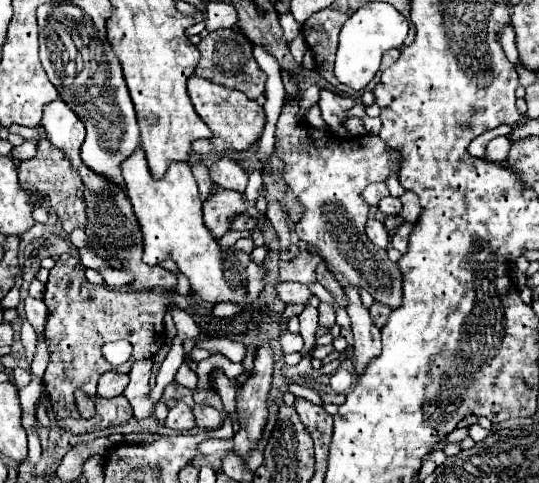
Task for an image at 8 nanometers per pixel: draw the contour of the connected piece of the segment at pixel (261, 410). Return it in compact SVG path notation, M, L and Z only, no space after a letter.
M263 341L261 347L257 347L257 353L255 353L255 367L253 367L253 373L251 377L243 383L243 391L241 395L237 397L237 413L239 413L239 423L241 423L241 429L229 437L229 439L211 439L211 441L205 441L201 443L201 453L203 455L211 455L211 451L233 451L237 453L241 459L247 455L247 451L251 451L255 447L255 441L261 437L261 431L263 431L263 425L267 421L267 405L265 405L265 399L267 399L267 393L271 389L271 379L273 379L273 365L275 365L275 359L273 359L273 349L269 345L269 341Z

